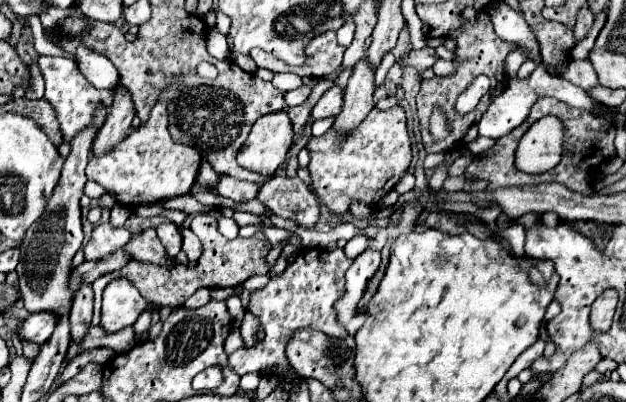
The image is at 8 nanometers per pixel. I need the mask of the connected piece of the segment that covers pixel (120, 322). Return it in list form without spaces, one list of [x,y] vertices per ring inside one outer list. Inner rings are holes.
[[[112,280],[102,298],[100,326],[106,334],[114,334],[126,326],[132,326],[144,310],[160,310],[160,304],[152,304],[128,280]]]

